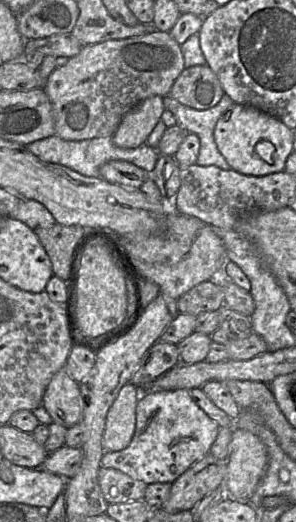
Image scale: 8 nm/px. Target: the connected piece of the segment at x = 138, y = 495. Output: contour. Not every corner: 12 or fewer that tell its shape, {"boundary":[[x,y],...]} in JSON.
{"boundary":[[119,470],[98,471],[109,504],[143,500],[146,483]]}

